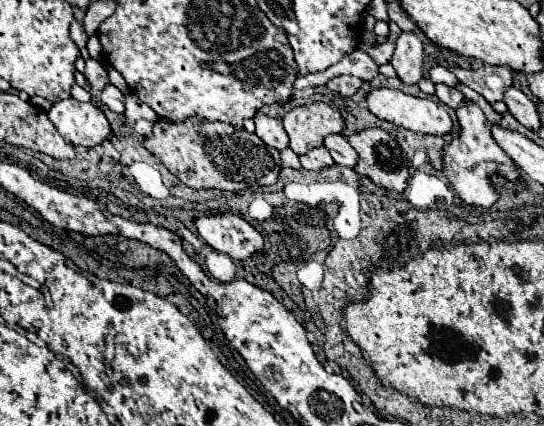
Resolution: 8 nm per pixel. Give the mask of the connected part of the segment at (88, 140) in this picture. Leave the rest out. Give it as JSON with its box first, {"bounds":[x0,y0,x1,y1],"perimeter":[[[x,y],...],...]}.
{"bounds":[47,98,113,148],"perimeter":[[[67,98],[53,104],[47,114],[57,132],[73,146],[93,148],[113,136],[103,110],[91,102],[83,104],[75,98]]]}

